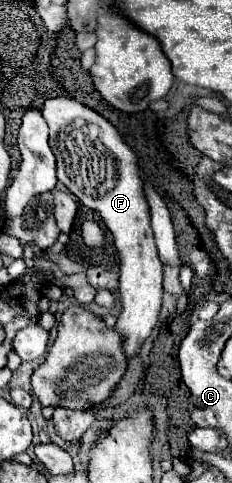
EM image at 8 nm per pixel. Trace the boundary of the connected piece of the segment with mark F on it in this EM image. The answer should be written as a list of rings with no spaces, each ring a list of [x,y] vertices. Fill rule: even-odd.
[[[48,99],[42,107],[42,117],[50,127],[50,147],[58,163],[58,181],[62,181],[82,205],[100,215],[108,231],[114,235],[114,245],[120,251],[122,313],[118,317],[116,331],[124,335],[124,351],[128,359],[132,359],[144,339],[150,337],[162,303],[162,263],[158,259],[150,227],[150,205],[144,195],[140,159],[122,141],[110,121],[76,99]]]

